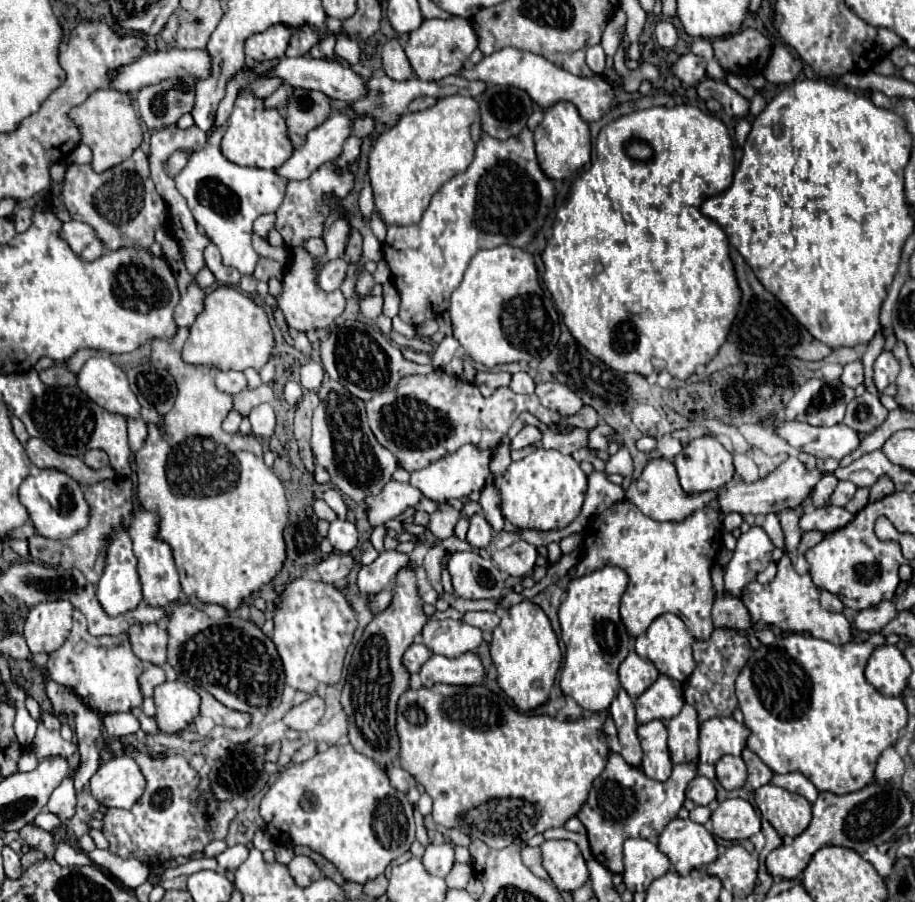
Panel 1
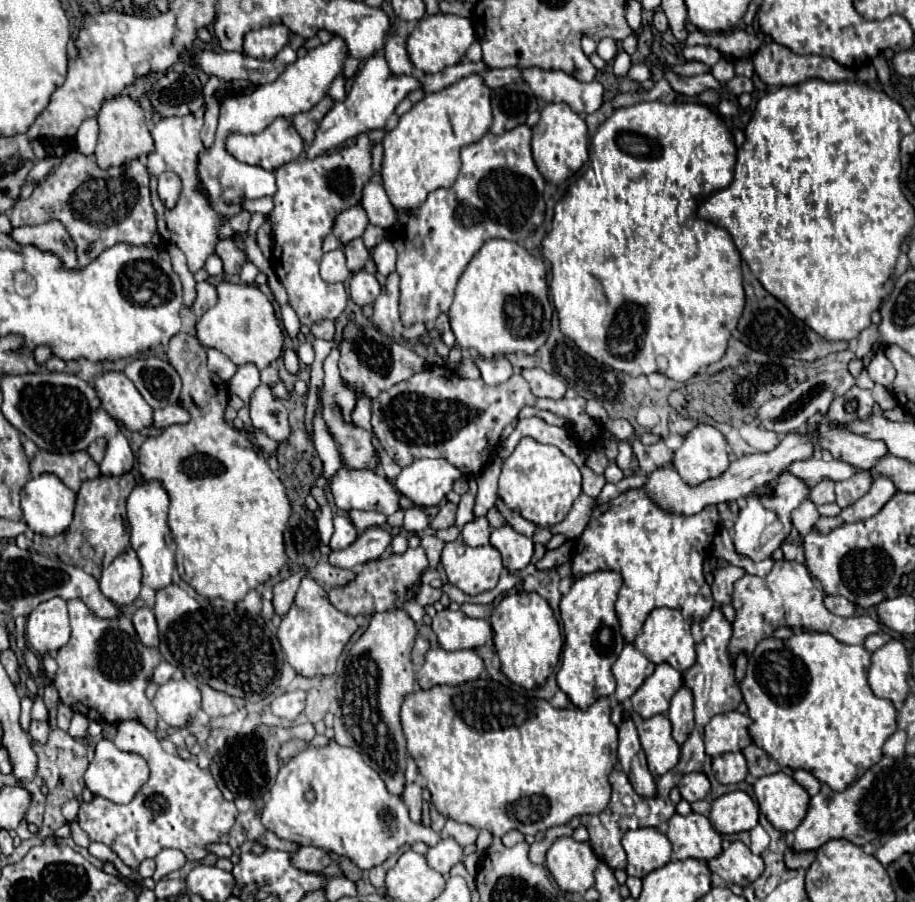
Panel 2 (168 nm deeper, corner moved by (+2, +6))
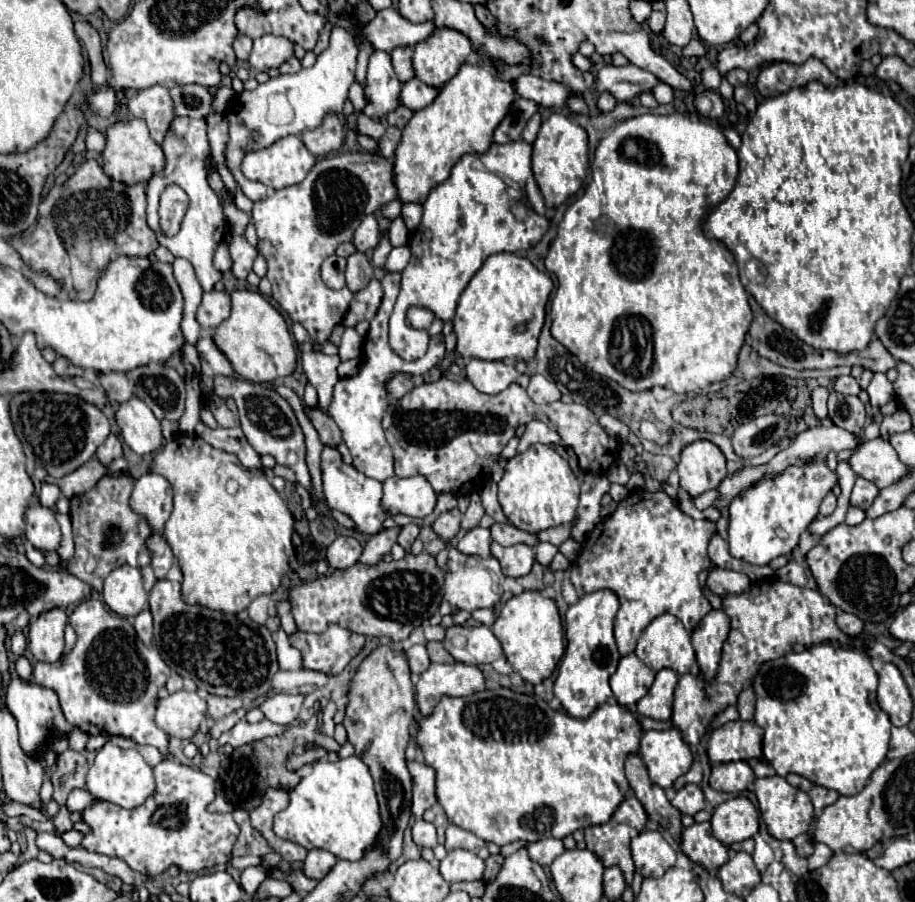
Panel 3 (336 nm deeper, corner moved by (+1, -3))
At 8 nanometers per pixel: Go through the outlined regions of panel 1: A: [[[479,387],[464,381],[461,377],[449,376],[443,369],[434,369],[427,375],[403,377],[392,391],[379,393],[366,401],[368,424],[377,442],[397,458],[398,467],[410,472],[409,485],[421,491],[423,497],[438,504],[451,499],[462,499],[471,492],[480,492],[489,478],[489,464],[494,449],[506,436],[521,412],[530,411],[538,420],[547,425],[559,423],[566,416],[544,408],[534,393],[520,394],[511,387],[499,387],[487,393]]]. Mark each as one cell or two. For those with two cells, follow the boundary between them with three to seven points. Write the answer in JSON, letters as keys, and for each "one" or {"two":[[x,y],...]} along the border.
{"A":{"two":[[493,451],[491,449],[481,449],[468,443],[420,469],[414,469],[410,473]]}}

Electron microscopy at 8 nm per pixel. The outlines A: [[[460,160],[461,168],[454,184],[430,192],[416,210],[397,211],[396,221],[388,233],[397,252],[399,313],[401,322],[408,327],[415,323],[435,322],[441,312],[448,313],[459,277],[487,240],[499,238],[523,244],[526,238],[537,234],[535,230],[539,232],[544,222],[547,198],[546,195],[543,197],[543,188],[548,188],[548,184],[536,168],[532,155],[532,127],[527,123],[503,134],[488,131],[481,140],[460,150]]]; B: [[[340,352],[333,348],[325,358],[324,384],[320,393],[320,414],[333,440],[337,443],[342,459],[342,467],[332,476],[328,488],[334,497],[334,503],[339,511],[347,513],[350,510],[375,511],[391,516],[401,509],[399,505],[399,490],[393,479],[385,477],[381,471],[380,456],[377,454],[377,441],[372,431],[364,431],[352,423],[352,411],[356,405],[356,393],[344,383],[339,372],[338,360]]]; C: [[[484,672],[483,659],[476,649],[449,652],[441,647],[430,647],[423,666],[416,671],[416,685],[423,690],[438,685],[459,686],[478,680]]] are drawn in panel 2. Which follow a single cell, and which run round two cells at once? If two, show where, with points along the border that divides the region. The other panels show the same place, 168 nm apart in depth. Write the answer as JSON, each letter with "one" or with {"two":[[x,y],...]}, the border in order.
{"A":"one","B":{"two":[[342,467],[361,468],[380,470]]},"C":"one"}

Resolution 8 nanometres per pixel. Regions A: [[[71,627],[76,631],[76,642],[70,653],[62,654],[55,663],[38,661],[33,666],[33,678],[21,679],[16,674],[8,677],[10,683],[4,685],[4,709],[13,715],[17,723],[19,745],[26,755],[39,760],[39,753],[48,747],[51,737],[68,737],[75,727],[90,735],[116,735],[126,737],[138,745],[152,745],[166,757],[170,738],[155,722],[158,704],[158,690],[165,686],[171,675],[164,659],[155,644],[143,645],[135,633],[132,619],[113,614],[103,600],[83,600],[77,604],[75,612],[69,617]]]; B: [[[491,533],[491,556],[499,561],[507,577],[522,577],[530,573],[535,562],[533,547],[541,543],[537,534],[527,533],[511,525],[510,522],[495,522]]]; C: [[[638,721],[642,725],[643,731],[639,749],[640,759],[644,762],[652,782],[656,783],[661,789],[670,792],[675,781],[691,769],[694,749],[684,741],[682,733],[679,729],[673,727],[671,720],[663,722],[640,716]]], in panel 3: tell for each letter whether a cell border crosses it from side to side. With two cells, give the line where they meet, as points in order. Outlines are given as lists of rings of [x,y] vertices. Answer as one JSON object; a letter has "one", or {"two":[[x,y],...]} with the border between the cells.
{"A":{"two":[[32,679],[38,684],[51,688],[55,692],[63,716],[75,726]]},"B":{"two":[[493,541],[495,540],[503,546],[522,542],[532,547]]},"C":{"two":[[672,727],[661,730],[649,729],[643,732]]}}

